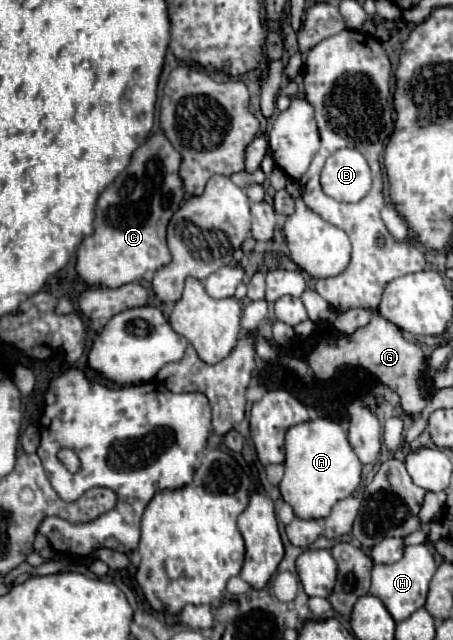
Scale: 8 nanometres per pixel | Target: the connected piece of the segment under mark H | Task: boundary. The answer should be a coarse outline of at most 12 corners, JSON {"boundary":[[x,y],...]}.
{"boundary":[[432,549],[374,565],[370,593],[394,621],[424,607],[436,573]]}

